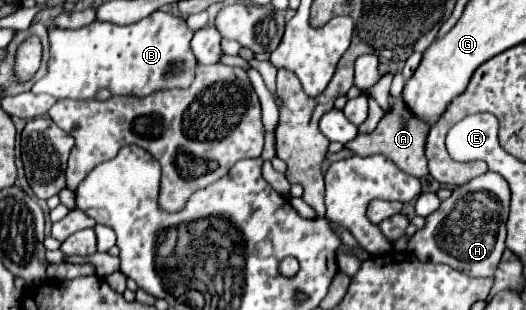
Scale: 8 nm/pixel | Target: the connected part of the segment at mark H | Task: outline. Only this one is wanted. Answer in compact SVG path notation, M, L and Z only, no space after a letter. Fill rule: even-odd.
M488 171L466 185L460 185L452 191L452 195L440 203L440 207L426 217L424 229L416 231L408 241L408 251L412 251L420 261L428 263L444 263L456 271L462 271L470 277L492 277L502 253L504 253L504 239L506 239L506 219L510 213L510 189L504 177L494 171Z

